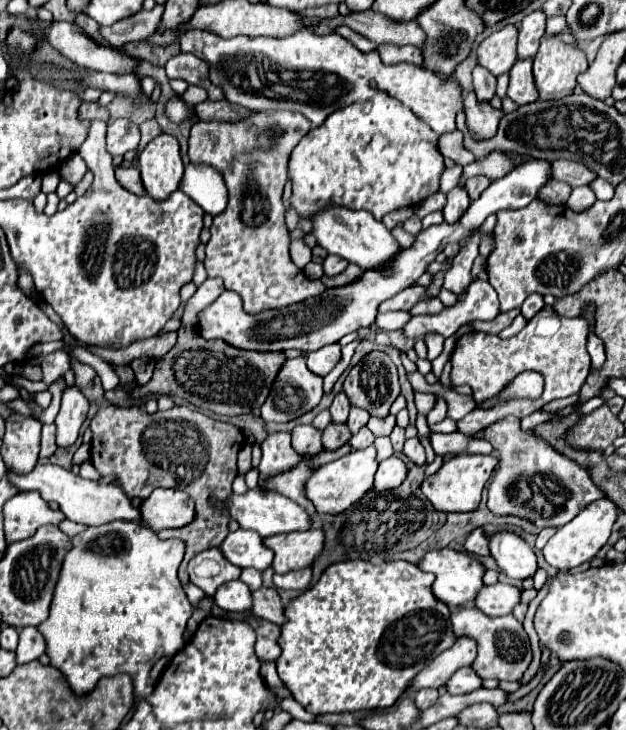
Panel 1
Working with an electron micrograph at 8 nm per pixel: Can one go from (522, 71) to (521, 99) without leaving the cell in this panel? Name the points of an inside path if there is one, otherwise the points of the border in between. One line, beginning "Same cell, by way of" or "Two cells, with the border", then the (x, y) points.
Same cell, by way of (528, 90)

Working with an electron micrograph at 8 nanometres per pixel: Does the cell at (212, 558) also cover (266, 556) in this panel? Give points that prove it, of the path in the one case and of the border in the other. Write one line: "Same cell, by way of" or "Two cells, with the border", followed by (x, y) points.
Two cells, with the border (221, 546), (222, 553), (224, 553), (224, 557), (228, 559), (228, 561), (231, 561), (234, 565), (241, 567), (243, 570)

